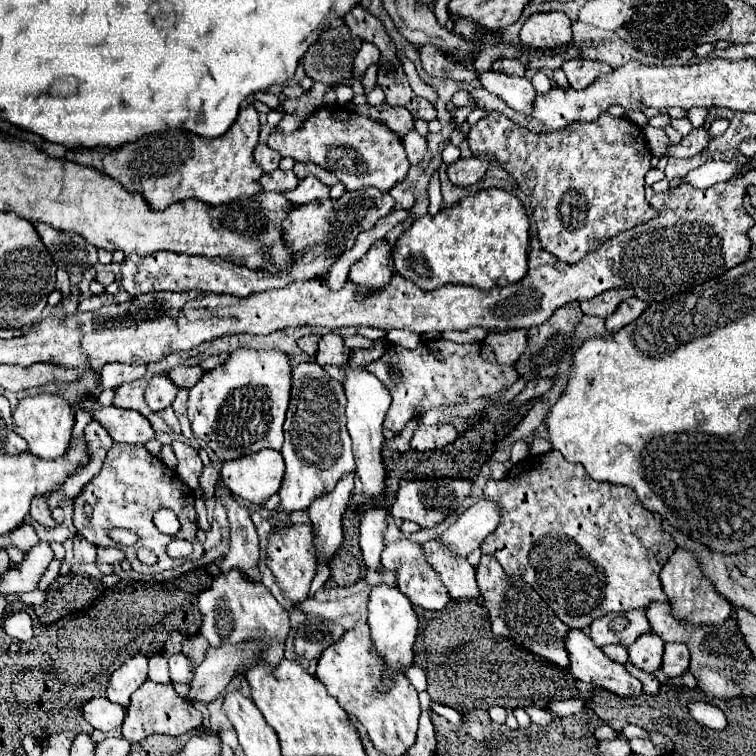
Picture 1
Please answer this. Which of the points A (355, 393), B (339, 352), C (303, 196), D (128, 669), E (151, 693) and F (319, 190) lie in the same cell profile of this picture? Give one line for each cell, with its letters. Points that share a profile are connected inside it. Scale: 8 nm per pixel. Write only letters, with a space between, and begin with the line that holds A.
A
B
C F
D
E

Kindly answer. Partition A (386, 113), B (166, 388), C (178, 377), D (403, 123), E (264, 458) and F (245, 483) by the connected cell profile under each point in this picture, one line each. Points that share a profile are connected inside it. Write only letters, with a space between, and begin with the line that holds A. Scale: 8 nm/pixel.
A D
B
C
E F

